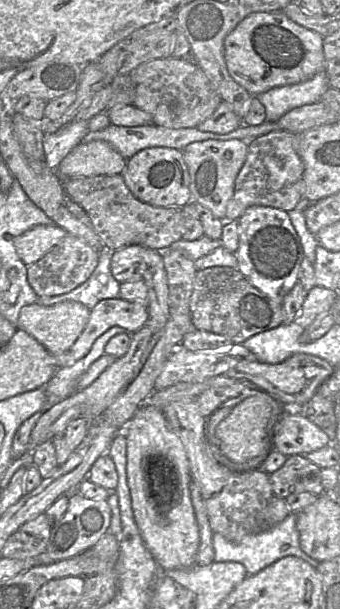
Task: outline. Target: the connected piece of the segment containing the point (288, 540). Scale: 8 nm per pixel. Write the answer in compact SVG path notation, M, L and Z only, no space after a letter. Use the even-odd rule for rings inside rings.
M292 512L282 522L278 523L274 527L267 528L258 533L249 534L239 542L231 542L223 535L214 533L212 537L214 561L239 562L245 567L248 575L255 575L265 567L286 556L298 557L310 564L313 568L317 569L319 561L308 556L300 548L296 519L296 512Z

